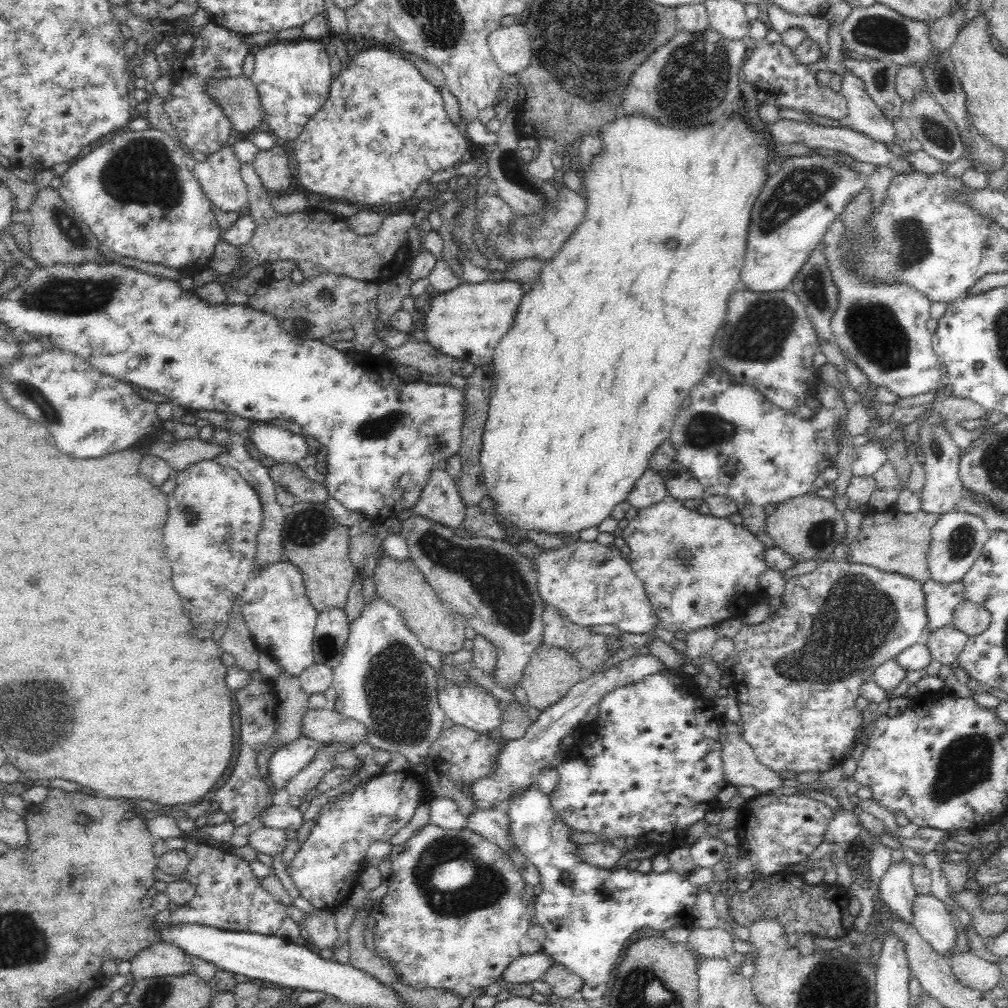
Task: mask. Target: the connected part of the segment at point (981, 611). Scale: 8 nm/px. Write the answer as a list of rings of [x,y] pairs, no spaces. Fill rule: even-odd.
[[[964,600],[953,610],[951,625],[971,638],[988,628],[989,612],[981,604]]]

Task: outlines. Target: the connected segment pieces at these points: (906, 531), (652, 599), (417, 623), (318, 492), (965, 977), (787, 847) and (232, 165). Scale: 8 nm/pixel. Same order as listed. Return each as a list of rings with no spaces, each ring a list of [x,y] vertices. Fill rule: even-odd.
[[[894,510],[886,515],[872,513],[862,520],[862,531],[847,550],[847,557],[844,560],[870,565],[884,572],[898,573],[915,580],[918,584],[924,584],[929,579],[927,554],[932,540],[932,530],[938,520],[939,516],[926,514],[922,510],[913,514]]]
[[[665,500],[654,504],[651,508],[646,508],[645,510],[640,510],[638,516],[630,522],[626,530],[622,532],[621,536],[625,540],[625,544],[630,548],[630,558],[628,560],[629,565],[635,572],[637,579],[640,583],[644,584],[644,593],[648,597],[648,603],[650,603],[651,610],[653,614],[656,615],[656,628],[660,630],[668,630],[677,637],[685,637],[696,630],[704,627],[713,627],[718,622],[722,622],[729,618],[741,618],[747,608],[756,604],[757,601],[761,600],[760,588],[758,586],[758,576],[767,568],[764,562],[764,551],[766,546],[764,546],[758,539],[756,539],[755,534],[752,533],[748,528],[741,526],[735,526],[731,524],[729,520],[725,518],[716,518],[714,516],[698,514],[696,511],[690,511],[686,509],[681,501],[666,503]]]
[[[382,550],[376,559],[373,582],[376,589],[375,597],[393,606],[403,618],[406,628],[411,630],[426,648],[432,648],[444,654],[462,649],[462,643],[465,640],[465,619],[456,617],[452,610],[442,604],[412,557],[408,556],[400,560],[386,555]]]
[[[278,463],[269,468],[275,484],[293,494],[296,501],[326,503],[328,493],[320,483],[310,480],[296,464]]]
[[[970,952],[952,958],[949,964],[956,980],[974,991],[991,993],[992,988],[1000,982],[998,964],[973,956]]]
[[[762,795],[740,806],[737,839],[744,854],[764,877],[780,873],[787,864],[796,864],[818,848],[823,832],[836,811],[807,795]]]
[[[222,147],[204,162],[191,162],[191,169],[209,202],[224,212],[239,212],[249,203],[248,187],[243,181],[232,147]]]

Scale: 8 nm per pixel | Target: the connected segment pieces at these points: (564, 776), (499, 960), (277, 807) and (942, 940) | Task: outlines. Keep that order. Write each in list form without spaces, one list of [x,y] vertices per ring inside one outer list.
[[[656,673],[654,676],[644,677],[636,684],[628,684],[622,688],[616,688],[612,692],[608,692],[599,702],[599,715],[596,718],[598,722],[598,732],[594,732],[592,736],[588,736],[590,740],[584,740],[582,756],[578,758],[564,759],[562,764],[556,766],[559,774],[559,782],[552,794],[549,795],[549,803],[555,815],[560,819],[567,828],[576,830],[576,832],[586,832],[593,834],[597,840],[604,844],[612,844],[616,838],[636,838],[639,844],[648,843],[651,840],[660,840],[665,845],[666,851],[676,848],[676,844],[683,842],[685,839],[686,829],[694,826],[696,822],[702,820],[712,808],[714,804],[718,804],[718,794],[726,788],[726,771],[724,771],[724,761],[722,761],[722,745],[720,743],[720,725],[724,718],[716,715],[714,712],[714,703],[712,699],[702,696],[702,691],[694,683],[694,679],[690,675],[676,677],[674,674]]]
[[[429,823],[419,833],[416,833],[403,845],[394,845],[389,856],[392,873],[386,882],[387,889],[376,905],[371,907],[372,918],[376,922],[374,932],[374,955],[380,957],[384,963],[390,965],[390,969],[400,977],[402,985],[412,990],[444,990],[458,999],[466,999],[477,990],[485,990],[492,983],[496,983],[508,964],[516,961],[521,956],[519,943],[532,928],[531,919],[534,919],[533,906],[528,902],[528,896],[524,893],[525,881],[518,869],[510,859],[510,856],[500,847],[486,840],[481,834],[465,827],[462,830],[446,830]]]
[[[278,793],[272,796],[272,801],[260,810],[254,820],[264,827],[297,830],[302,822],[302,813],[288,803],[285,794]]]
[[[930,891],[916,893],[912,899],[911,913],[913,926],[936,952],[944,956],[949,949],[954,948],[957,940],[954,916],[943,901],[934,897]]]

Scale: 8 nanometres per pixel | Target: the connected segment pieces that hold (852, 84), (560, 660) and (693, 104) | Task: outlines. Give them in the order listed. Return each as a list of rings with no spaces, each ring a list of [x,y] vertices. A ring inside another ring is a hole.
[[[846,71],[842,77],[841,94],[848,100],[849,114],[838,126],[855,130],[887,146],[898,142],[891,120],[867,93],[864,81],[860,77]]]
[[[541,644],[534,650],[530,662],[528,662],[521,686],[526,691],[527,699],[532,708],[538,711],[556,704],[566,693],[580,681],[581,664],[573,655],[557,646],[546,646]]]
[[[680,30],[669,44],[652,52],[648,60],[642,62],[642,66],[632,74],[626,94],[624,94],[625,100],[620,116],[646,117],[660,126],[678,130],[702,128],[702,126],[721,121],[724,113],[734,108],[734,100],[739,93],[738,73],[743,65],[746,50],[747,46],[742,40],[725,40],[712,30],[698,35]]]

